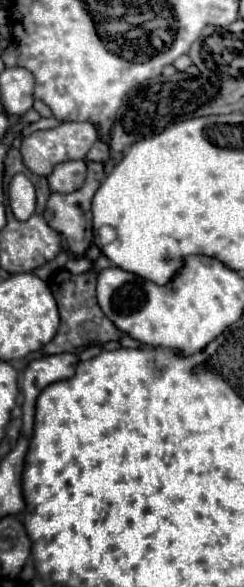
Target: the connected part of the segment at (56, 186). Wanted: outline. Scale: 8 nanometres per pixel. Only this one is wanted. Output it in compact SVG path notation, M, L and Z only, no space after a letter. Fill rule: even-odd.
M72 160L58 164L48 176L48 184L52 192L74 192L82 186L82 178L86 176L86 162Z

